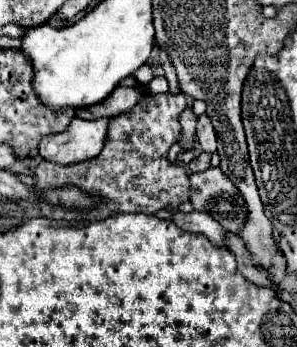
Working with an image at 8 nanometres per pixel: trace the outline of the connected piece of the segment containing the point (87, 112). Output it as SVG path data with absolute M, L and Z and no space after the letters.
M119 86L115 88L115 92L111 92L111 96L107 96L107 100L103 100L101 104L95 104L91 108L77 108L75 116L83 118L83 120L95 120L95 118L113 118L119 116L123 112L129 112L141 98L141 92L137 88L125 88Z

